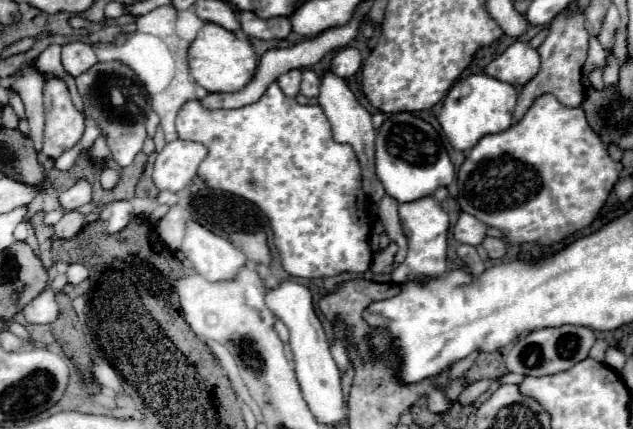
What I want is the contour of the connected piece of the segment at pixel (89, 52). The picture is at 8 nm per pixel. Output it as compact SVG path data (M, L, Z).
M76 41L76 43L68 43L62 47L62 65L66 73L72 77L78 77L86 69L90 69L96 61L98 61L96 53L88 43Z

